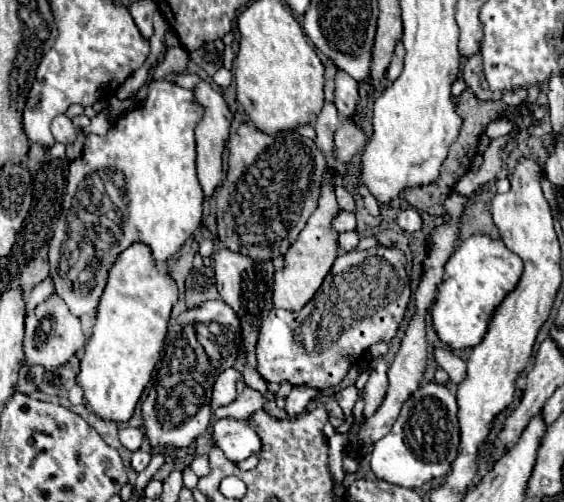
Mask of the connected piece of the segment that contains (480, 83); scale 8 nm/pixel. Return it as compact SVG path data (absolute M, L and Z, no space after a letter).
M473 54L465 62L465 66L463 66L463 78L465 78L467 86L475 92L477 98L481 98L481 100L489 100L491 98L491 92L489 92L487 80L485 80L485 72L483 72L481 54Z

